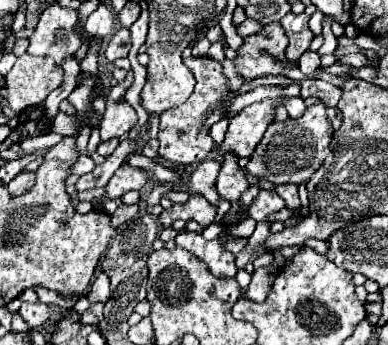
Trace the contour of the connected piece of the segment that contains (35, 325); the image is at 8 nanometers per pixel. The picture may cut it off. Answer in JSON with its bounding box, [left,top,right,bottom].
[20,303,50,329]

